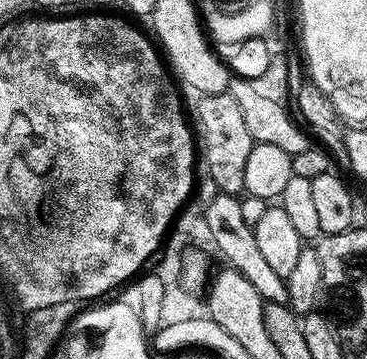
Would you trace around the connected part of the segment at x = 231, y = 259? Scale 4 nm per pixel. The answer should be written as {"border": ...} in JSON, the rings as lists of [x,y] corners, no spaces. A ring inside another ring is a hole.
{"border":[[[213,195],[210,204],[203,208],[203,216],[206,228],[210,230],[210,240],[212,245],[217,246],[217,251],[226,260],[228,266],[234,267],[247,281],[251,281],[251,286],[259,292],[259,297],[266,303],[289,302],[289,290],[285,284],[286,276],[275,273],[271,269],[268,261],[263,261],[263,252],[259,250],[259,244],[255,241],[253,227],[243,221],[243,209],[241,199],[235,195]]]}

